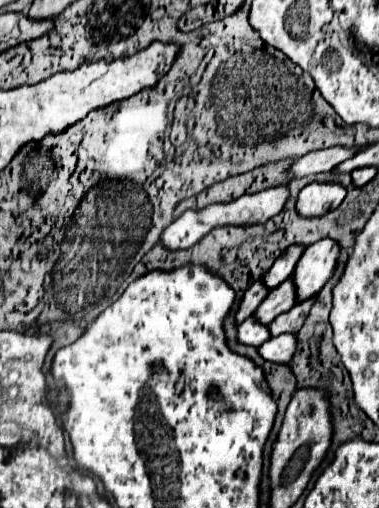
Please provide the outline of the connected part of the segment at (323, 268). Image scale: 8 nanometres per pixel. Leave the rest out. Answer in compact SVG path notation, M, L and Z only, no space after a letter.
M319 240L305 248L295 272L293 280L297 286L297 302L303 302L315 296L325 282L333 276L339 258L339 244L335 240Z

